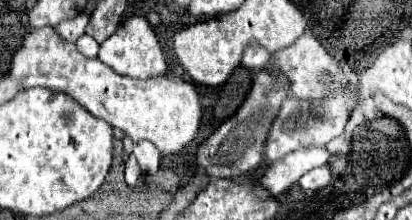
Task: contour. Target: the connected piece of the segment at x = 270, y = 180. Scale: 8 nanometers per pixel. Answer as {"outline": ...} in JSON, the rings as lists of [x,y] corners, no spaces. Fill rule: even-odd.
{"outline":[[[301,148],[291,154],[287,154],[283,160],[269,162],[259,184],[273,194],[275,198],[281,196],[285,190],[289,190],[299,178],[309,172],[311,168],[317,168],[325,162],[329,162],[331,154],[325,148]]]}

